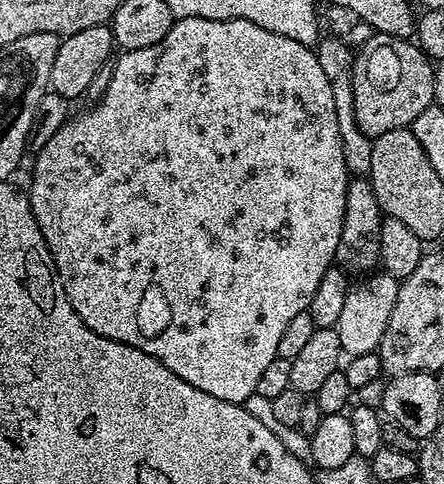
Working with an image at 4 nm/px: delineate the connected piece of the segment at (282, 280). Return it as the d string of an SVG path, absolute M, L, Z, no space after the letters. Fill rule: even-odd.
M179 18L174 26L160 40L160 44L152 44L148 48L139 50L128 50L117 55L117 64L108 90L104 92L101 99L90 106L83 114L75 113L66 119L66 123L40 148L40 152L33 159L34 175L30 178L30 211L36 216L36 224L44 236L44 244L54 261L54 272L57 274L60 284L64 288L64 296L68 296L68 304L84 320L92 332L104 336L108 340L116 340L120 344L128 344L132 348L140 348L148 356L160 360L164 368L176 372L180 380L192 384L200 392L208 392L208 396L216 396L216 400L228 400L245 404L248 396L256 393L256 384L260 376L272 364L272 360L278 357L280 348L280 335L288 323L296 316L307 313L310 308L312 296L316 296L316 288L320 280L324 280L324 272L328 272L334 266L336 248L340 244L342 225L344 224L344 204L346 203L346 187L348 185L348 171L345 166L344 148L341 147L340 127L336 120L335 101L332 100L331 85L324 76L323 69L317 59L315 51L309 46L300 44L296 40L288 40L288 36L280 36L276 32L268 32L268 28L260 28L260 24L252 24L243 18L225 18L224 20L212 20L211 18Z

